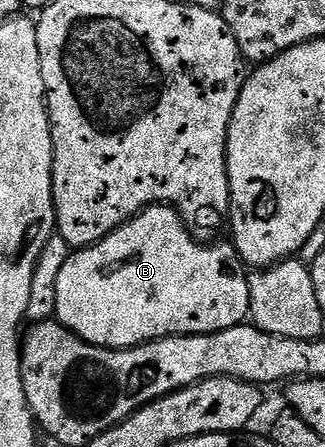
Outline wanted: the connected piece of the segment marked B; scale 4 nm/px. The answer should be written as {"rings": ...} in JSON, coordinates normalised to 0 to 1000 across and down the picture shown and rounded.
{"rings":[[[486,456],[480,461],[452,461],[418,488],[403,488],[397,494],[385,497],[360,515],[345,515],[345,519],[329,526],[317,537],[305,537],[289,550],[255,550],[237,557],[228,557],[215,566],[212,577],[203,582],[203,588],[194,591],[191,606],[182,609],[178,622],[178,642],[169,655],[169,671],[175,673],[172,689],[172,718],[185,720],[191,729],[203,729],[225,747],[234,747],[237,754],[258,761],[258,765],[277,765],[295,774],[329,774],[342,783],[394,783],[403,774],[434,774],[446,765],[471,765],[483,756],[526,756],[535,747],[658,747],[677,738],[695,738],[723,727],[723,711],[717,711],[717,586],[702,577],[698,570],[680,568],[680,559],[668,550],[643,550],[655,546],[634,546],[628,539],[609,537],[594,517],[582,512],[557,492],[557,481],[532,468],[529,461],[511,461],[505,456]]]}

